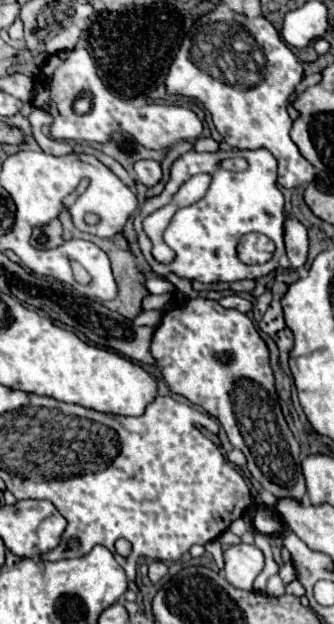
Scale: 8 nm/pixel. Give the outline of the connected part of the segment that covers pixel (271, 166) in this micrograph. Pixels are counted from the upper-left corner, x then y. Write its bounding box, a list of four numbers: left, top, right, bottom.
[134,147,286,283]

